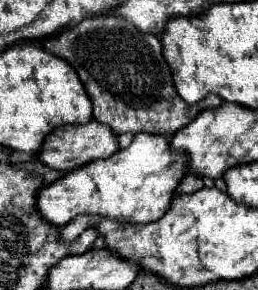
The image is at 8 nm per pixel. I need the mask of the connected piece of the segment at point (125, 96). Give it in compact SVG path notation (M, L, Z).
M93 16L69 30L61 30L51 38L43 38L41 46L67 60L79 74L93 102L93 118L123 134L173 134L183 128L183 122L193 120L207 108L221 106L219 96L209 96L197 104L187 104L179 98L171 68L165 62L161 40L153 34L141 34L125 20L115 16Z

